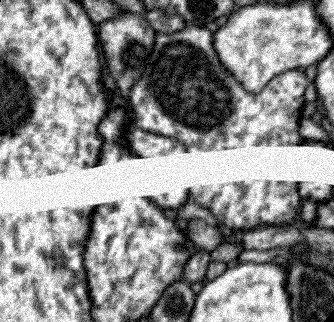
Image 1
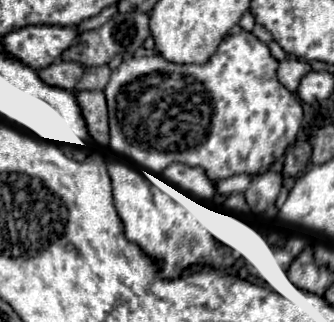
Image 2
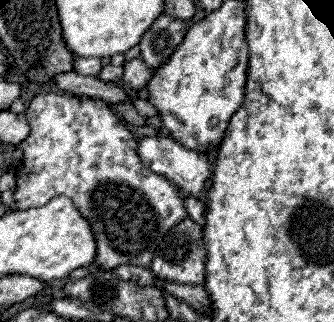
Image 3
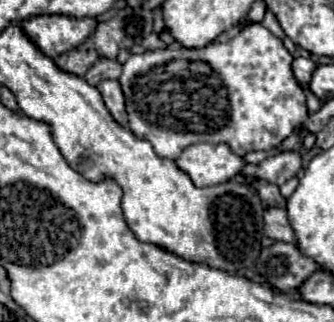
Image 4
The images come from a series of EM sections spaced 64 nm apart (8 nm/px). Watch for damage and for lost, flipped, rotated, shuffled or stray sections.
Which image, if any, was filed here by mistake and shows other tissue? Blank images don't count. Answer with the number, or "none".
none

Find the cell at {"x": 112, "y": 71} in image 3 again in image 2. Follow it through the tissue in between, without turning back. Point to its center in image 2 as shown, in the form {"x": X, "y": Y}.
{"x": 265, "y": 190}

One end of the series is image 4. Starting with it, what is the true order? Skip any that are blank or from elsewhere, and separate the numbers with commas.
4, 2, 1, 3

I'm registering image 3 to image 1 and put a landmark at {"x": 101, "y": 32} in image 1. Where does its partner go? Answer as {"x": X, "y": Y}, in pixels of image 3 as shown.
{"x": 203, "y": 273}

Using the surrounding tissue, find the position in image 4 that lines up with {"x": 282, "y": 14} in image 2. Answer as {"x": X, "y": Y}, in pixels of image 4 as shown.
{"x": 291, "y": 8}

